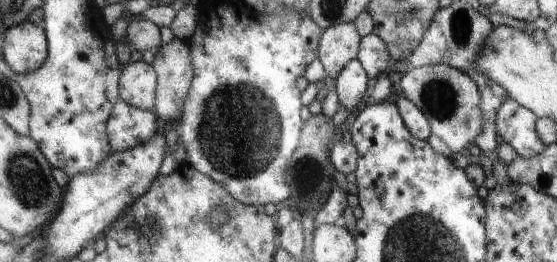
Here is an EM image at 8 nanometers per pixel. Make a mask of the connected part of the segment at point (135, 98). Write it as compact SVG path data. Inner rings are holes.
M142 59L125 64L120 98L135 107L146 110L154 108L154 90L158 90L154 70L155 67Z

